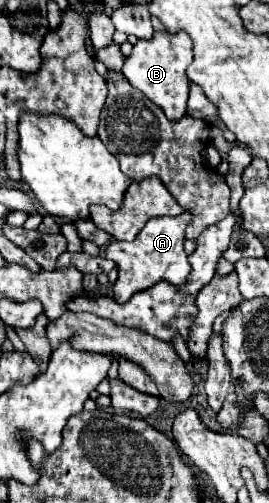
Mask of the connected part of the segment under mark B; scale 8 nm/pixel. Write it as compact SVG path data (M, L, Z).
M154 33L152 39L138 39L130 57L122 67L124 77L132 87L140 89L146 97L150 97L158 107L164 109L166 117L176 121L186 113L186 101L190 91L190 81L186 77L186 67L192 63L192 39L188 33Z

